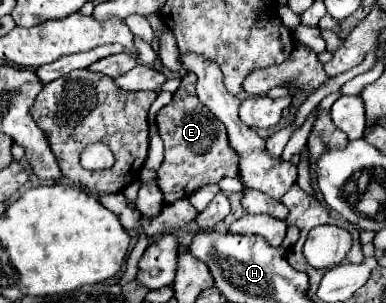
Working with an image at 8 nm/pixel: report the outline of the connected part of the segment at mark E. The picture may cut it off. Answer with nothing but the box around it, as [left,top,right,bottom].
[156,72,238,204]

